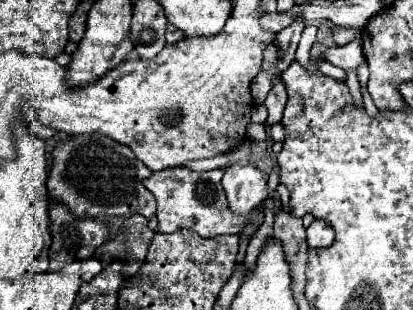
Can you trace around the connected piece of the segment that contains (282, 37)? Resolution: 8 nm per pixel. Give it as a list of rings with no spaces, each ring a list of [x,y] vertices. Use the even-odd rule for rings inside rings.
[[[293,19],[289,27],[285,27],[283,31],[277,33],[277,53],[279,53],[279,61],[277,61],[277,67],[281,69],[281,73],[287,69],[287,63],[293,61],[293,55],[295,55],[295,49],[297,49],[297,43],[299,43],[299,37],[305,29],[307,21],[301,21],[301,19]]]

